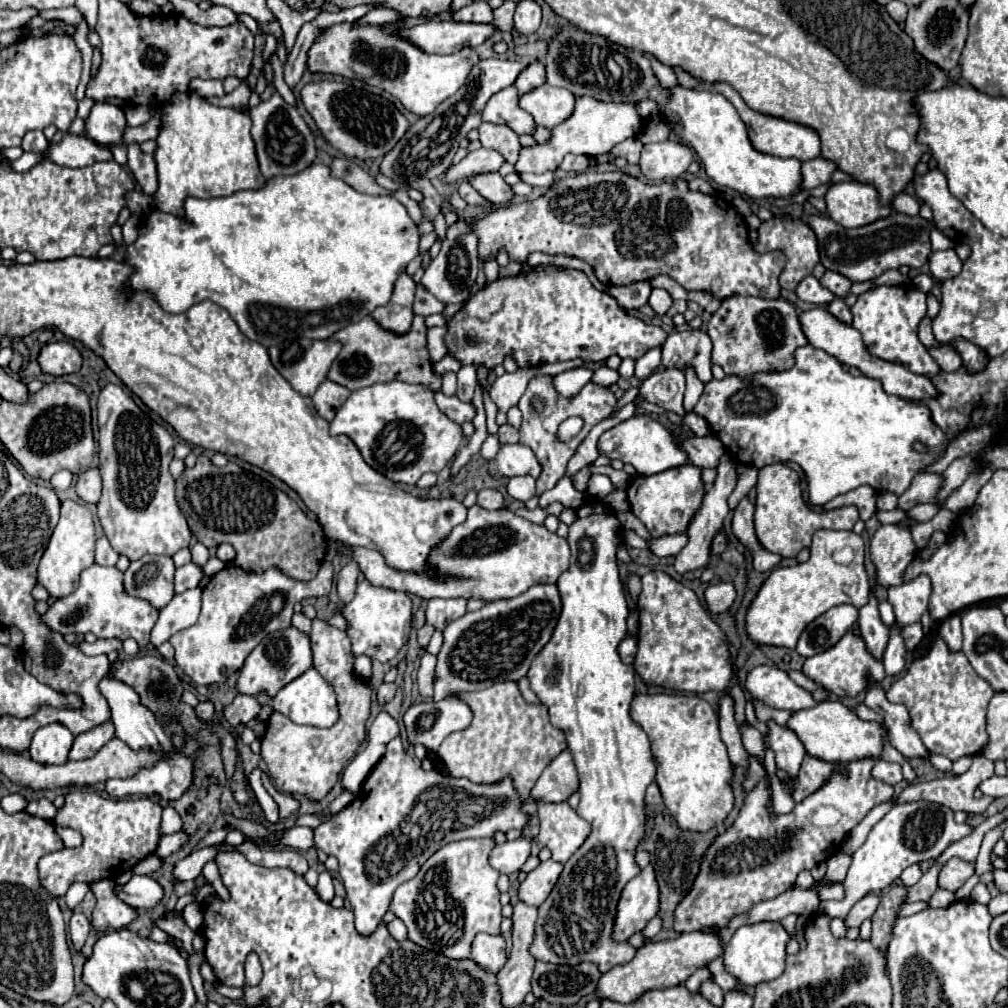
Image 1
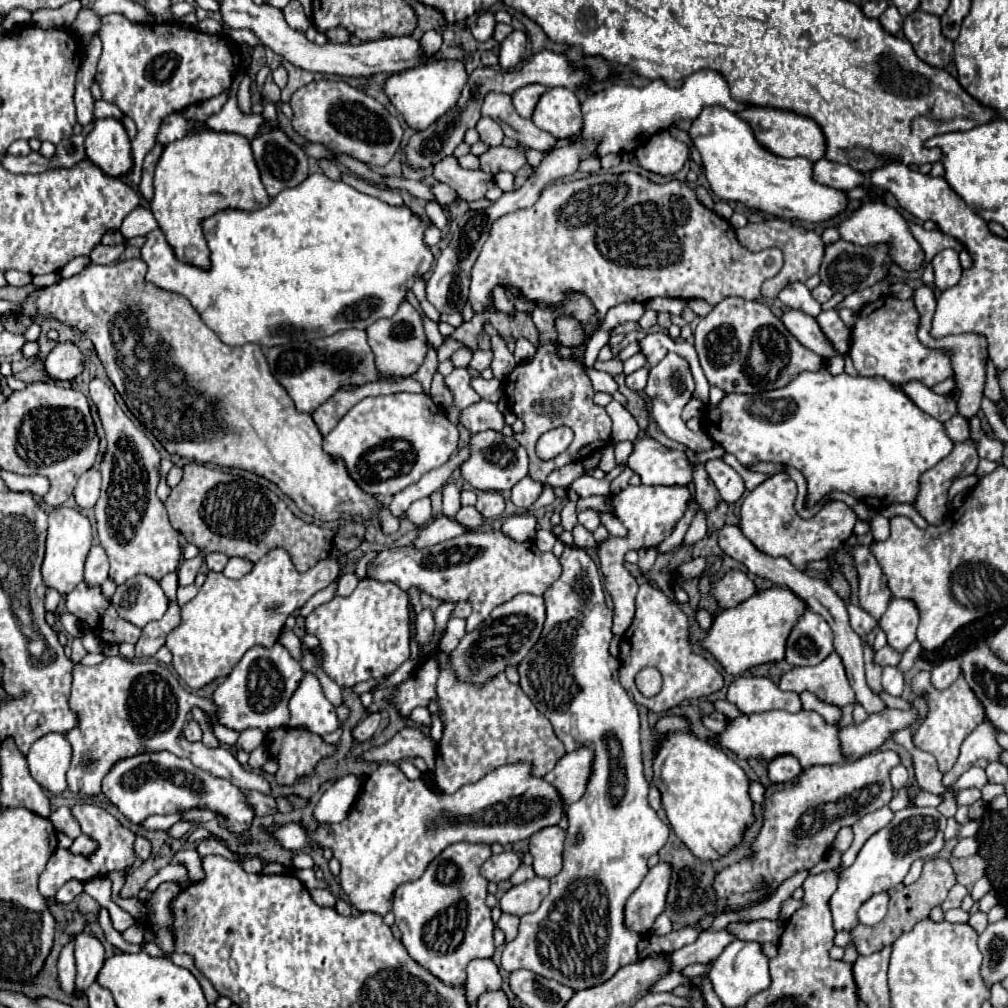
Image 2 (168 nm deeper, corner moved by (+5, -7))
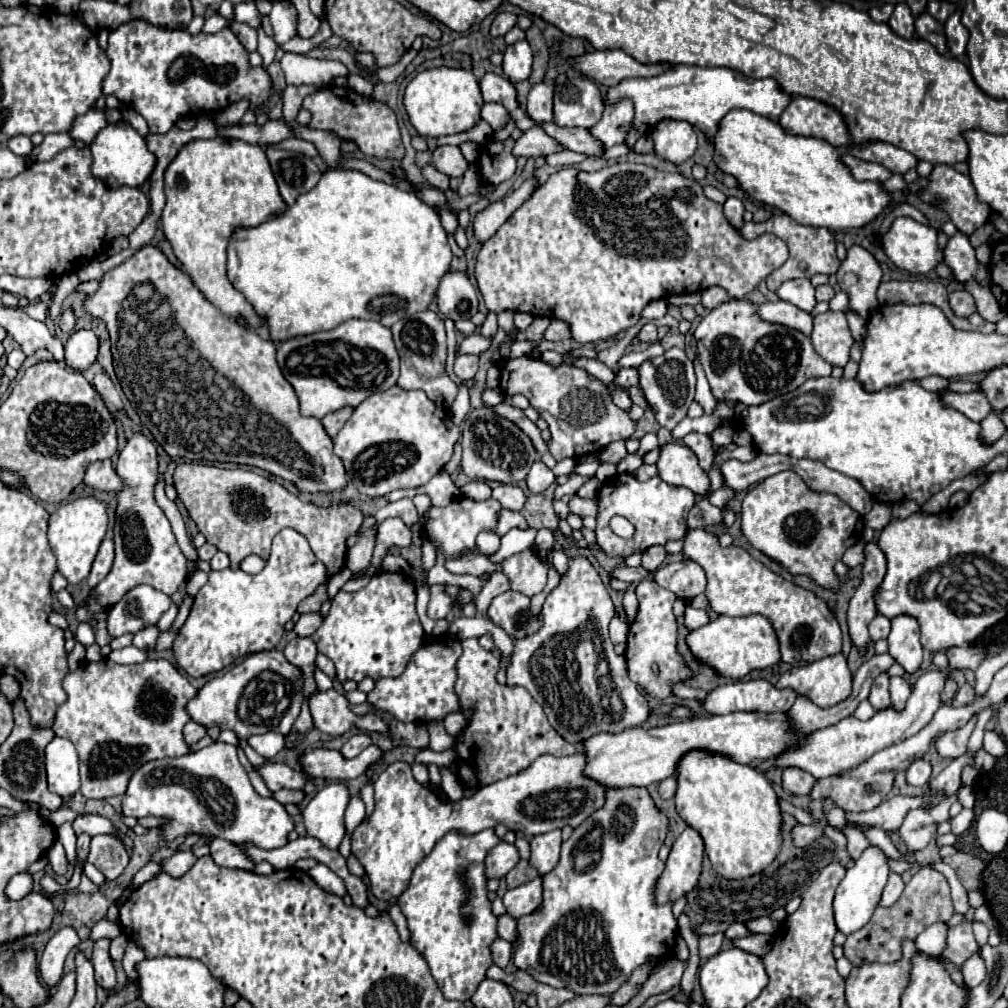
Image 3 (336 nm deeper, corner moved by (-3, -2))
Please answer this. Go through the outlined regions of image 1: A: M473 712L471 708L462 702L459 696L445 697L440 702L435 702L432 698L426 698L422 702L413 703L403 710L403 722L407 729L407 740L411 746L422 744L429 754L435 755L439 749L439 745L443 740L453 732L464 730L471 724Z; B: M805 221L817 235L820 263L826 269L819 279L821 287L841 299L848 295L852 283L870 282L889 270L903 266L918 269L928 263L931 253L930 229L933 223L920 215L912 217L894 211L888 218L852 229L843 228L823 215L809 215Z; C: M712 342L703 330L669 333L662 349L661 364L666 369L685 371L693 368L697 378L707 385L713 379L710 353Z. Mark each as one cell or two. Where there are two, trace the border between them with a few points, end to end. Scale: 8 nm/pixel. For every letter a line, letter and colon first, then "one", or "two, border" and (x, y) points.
A: one
B: two, border (826, 270), (829, 269), (840, 273), (851, 283)
C: one

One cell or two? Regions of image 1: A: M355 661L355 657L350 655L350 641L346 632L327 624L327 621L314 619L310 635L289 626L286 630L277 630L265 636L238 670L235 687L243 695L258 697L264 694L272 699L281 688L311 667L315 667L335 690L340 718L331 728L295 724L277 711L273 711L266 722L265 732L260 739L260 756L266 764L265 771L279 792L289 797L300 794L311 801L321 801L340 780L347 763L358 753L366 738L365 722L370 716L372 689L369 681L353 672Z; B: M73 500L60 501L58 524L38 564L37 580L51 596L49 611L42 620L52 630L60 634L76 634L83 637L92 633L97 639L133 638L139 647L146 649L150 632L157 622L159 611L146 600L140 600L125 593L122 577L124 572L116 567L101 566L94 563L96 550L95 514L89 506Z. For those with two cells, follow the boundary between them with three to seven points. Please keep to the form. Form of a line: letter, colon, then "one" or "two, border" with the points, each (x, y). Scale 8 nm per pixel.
A: two, border (310, 635), (309, 643), (313, 666)
B: two, border (93, 563), (80, 572), (78, 584), (74, 590), (67, 595), (51, 600)

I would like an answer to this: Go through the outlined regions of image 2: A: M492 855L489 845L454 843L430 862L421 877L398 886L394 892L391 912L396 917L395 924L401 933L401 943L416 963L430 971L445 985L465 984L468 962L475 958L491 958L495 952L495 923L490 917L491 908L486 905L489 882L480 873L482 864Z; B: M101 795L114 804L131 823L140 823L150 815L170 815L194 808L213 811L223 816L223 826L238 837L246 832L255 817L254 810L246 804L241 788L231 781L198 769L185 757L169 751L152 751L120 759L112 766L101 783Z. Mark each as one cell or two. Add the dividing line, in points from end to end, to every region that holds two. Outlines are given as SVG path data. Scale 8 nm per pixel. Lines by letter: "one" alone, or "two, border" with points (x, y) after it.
A: one
B: one

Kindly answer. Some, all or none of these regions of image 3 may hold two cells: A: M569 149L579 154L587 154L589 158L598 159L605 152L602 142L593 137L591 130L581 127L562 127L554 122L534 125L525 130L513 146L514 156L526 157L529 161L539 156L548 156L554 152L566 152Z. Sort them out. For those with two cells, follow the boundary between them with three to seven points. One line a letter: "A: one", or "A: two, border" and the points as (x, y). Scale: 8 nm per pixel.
A: two, border (541, 125), (549, 135), (565, 148)

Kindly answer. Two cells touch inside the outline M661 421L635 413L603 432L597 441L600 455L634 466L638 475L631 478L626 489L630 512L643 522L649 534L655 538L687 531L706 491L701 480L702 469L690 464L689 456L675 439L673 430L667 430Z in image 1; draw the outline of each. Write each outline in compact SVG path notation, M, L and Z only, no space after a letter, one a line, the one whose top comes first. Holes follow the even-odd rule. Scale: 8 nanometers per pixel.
M636 414L621 424L606 430L597 441L600 455L611 461L618 459L624 464L634 466L639 476L653 476L670 468L678 468L690 464L689 456L675 439L673 430L667 430L661 419L654 419L643 414Z
M685 464L653 476L637 475L631 478L626 489L630 512L643 522L651 536L660 538L687 531L688 524L691 523L705 496L706 489L701 480L701 470L693 464Z

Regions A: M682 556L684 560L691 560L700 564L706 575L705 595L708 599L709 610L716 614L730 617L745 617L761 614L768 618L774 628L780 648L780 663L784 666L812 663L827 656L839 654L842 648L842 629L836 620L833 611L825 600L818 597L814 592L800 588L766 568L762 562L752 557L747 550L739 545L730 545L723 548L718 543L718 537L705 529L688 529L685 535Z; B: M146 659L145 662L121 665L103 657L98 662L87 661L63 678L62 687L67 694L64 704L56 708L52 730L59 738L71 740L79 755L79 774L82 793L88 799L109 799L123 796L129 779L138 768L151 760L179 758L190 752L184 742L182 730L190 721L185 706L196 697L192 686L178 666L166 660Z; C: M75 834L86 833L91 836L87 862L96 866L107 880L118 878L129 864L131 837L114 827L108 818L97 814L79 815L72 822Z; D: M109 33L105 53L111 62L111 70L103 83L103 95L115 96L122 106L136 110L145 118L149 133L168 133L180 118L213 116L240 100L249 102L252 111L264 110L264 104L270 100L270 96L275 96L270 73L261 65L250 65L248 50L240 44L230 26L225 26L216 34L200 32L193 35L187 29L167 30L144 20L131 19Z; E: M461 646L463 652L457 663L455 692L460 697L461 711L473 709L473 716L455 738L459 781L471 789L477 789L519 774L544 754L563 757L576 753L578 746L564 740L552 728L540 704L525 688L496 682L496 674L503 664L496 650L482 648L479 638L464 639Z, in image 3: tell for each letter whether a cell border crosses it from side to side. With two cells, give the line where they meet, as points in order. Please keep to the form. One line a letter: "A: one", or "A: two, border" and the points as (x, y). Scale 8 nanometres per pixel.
A: one
B: one
C: two, border (92, 837), (96, 834), (113, 833), (129, 850)
D: one
E: one

